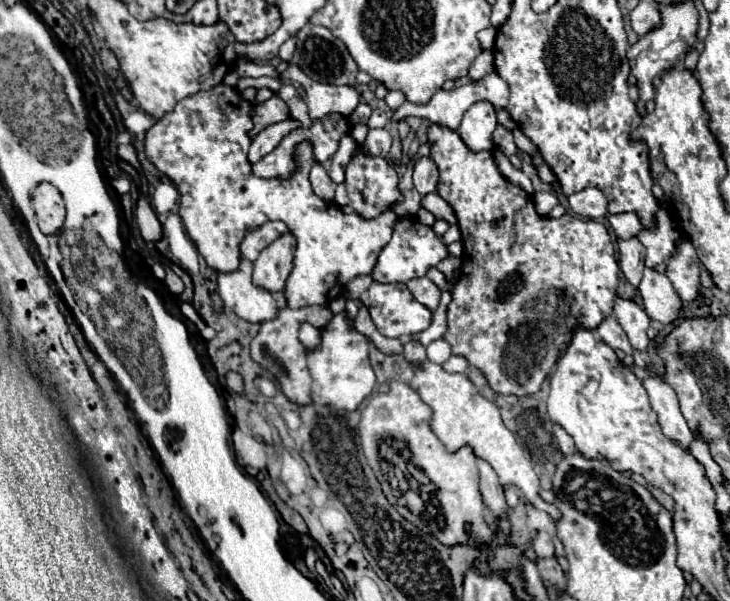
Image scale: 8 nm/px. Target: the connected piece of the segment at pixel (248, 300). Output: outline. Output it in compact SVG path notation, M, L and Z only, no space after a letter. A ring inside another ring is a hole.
M241 260L235 272L217 272L217 294L239 318L259 324L275 318L277 304L271 292L265 292L251 282L251 270L253 264Z

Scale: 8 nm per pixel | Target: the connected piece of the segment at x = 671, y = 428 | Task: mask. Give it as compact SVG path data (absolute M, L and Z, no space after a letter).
M647 378L643 382L651 408L657 414L657 422L661 424L661 432L669 436L669 440L677 440L681 448L689 450L689 444L693 442L693 434L687 428L685 418L681 416L677 394L671 390L669 384L665 384L663 378Z

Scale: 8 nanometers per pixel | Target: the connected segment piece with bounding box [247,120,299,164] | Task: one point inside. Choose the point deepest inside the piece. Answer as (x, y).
(264, 142)

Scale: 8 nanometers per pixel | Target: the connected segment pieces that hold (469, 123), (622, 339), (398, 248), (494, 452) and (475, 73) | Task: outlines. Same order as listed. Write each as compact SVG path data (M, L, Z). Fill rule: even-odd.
M477 102L473 104L473 108L465 112L457 132L469 150L479 152L493 148L491 134L495 126L497 126L495 108L489 102Z
M613 316L605 318L595 332L597 332L599 340L605 342L605 344L609 344L613 350L623 350L625 354L633 354L633 348L629 344L623 328L619 326L619 322Z
M399 218L393 226L393 236L389 244L377 256L377 264L371 276L377 282L407 282L411 278L421 278L431 266L437 266L439 260L447 258L447 248L441 242L441 236L433 232L433 228L421 224L417 218Z
M427 360L421 368L415 370L415 376L409 386L421 396L421 400L425 404L429 404L429 408L433 412L431 428L437 434L437 438L445 444L447 452L457 452L459 448L469 446L477 458L481 458L489 466L493 466L493 470L499 476L499 484L503 488L513 484L529 504L533 504L537 510L547 512L553 522L557 522L561 518L559 508L555 504L545 502L539 496L541 486L539 486L539 478L533 470L533 464L525 458L523 448L515 440L515 436L505 428L505 424L499 416L499 408L493 402L489 402L487 398L483 398L475 384L471 384L463 374L445 372L439 364L433 364Z
M483 50L481 56L477 56L477 60L473 60L467 76L469 76L469 80L481 80L493 70L495 70L493 68L493 52L491 50Z

